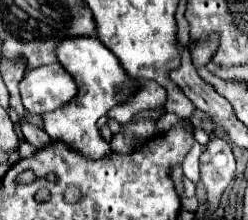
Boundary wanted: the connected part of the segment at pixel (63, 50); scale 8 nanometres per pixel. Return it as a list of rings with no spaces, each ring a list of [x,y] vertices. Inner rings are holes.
[[[97,37],[63,39],[55,47],[55,57],[67,71],[71,71],[73,79],[77,81],[79,93],[67,107],[61,107],[53,113],[41,113],[43,129],[49,133],[49,137],[53,141],[63,141],[67,147],[79,151],[87,159],[105,157],[111,152],[111,147],[102,138],[97,121],[99,117],[107,115],[109,109],[117,107],[119,103],[123,103],[131,97],[131,89],[129,89],[131,77],[123,71],[123,67],[115,59],[115,55],[111,55],[111,51],[107,51],[107,47],[103,47],[103,43],[99,43]],[[115,87],[123,89],[121,95],[115,95]]]

